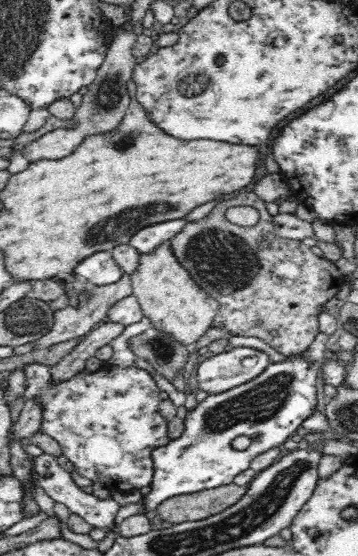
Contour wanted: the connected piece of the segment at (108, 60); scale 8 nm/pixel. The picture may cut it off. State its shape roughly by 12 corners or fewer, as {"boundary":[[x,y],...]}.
{"boundary":[[119,29],[68,119],[23,147],[64,159],[115,132],[129,109],[133,32]]}

